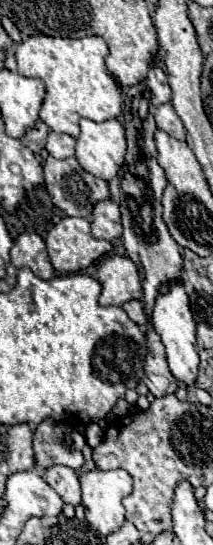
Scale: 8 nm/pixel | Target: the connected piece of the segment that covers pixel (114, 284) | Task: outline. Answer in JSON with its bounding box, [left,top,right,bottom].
[98,257,142,305]

